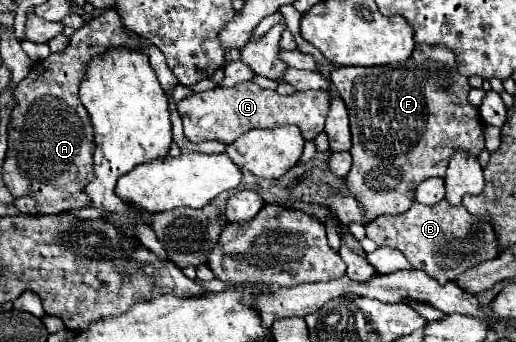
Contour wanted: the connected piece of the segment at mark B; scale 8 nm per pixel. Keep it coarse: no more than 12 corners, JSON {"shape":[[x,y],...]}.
{"shape":[[414,202],[366,236],[442,284],[498,254],[464,206]]}

